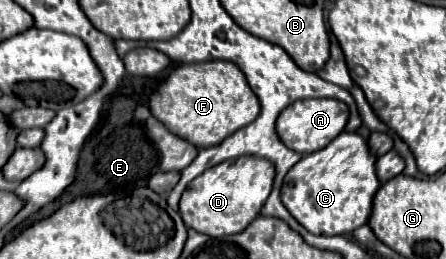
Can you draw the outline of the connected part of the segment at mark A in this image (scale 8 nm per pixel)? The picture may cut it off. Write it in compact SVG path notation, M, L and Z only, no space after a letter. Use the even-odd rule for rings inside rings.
M299 99L295 103L291 103L279 117L275 123L275 131L279 135L279 139L293 151L307 155L313 151L319 151L321 147L325 147L329 141L333 141L345 127L349 117L349 109L345 103L337 101L337 99Z

